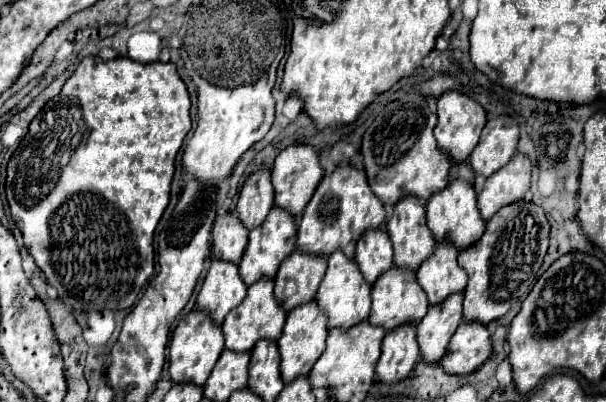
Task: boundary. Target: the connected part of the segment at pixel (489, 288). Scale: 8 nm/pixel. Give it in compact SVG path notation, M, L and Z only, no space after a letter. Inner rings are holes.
M530 200L510 204L488 220L482 238L458 254L458 264L468 272L462 320L486 326L492 320L502 318L514 300L524 300L538 280L538 270L548 250L548 236L550 224L544 210Z

